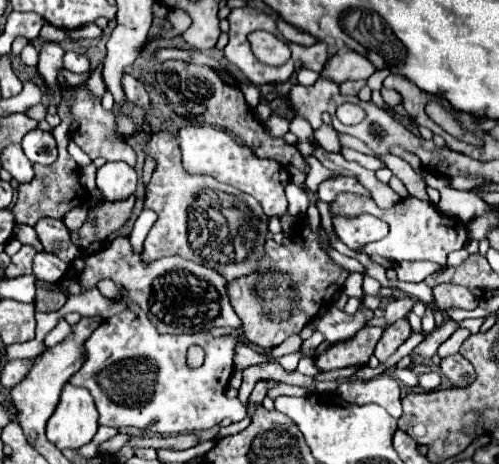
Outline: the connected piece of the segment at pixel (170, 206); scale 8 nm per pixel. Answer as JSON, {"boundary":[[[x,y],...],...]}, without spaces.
{"boundary":[[[155,133],[147,143],[145,153],[151,153],[157,165],[145,187],[143,207],[155,211],[157,221],[147,233],[145,249],[141,253],[143,263],[149,265],[161,257],[179,255],[221,273],[227,283],[257,273],[269,233],[269,217],[263,213],[261,205],[253,197],[219,183],[213,177],[185,173],[181,167],[179,143],[171,133]]]}

